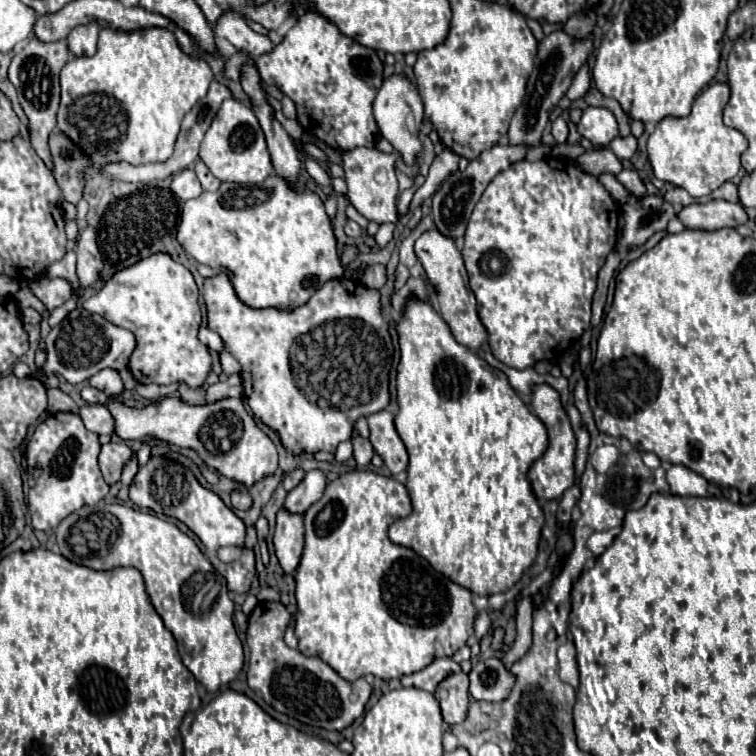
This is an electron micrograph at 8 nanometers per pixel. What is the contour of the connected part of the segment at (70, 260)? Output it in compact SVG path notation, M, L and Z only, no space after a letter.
M67 252L67 254L65 254L61 260L53 262L53 266L49 266L49 270L47 270L47 276L61 276L61 278L69 280L69 282L71 282L71 286L73 286L73 290L77 292L77 286L79 286L79 282L77 282L75 262L77 262L77 258L75 258L75 252Z

